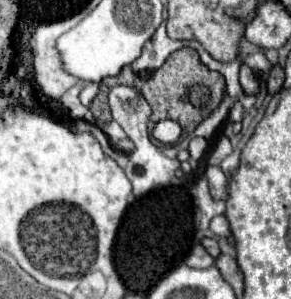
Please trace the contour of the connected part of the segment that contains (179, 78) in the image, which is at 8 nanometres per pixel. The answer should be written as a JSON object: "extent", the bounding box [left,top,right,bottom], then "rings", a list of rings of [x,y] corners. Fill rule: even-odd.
{"extent":[141,49,225,137],"rings":[[[179,49],[175,53],[169,55],[169,59],[149,77],[141,83],[141,95],[145,95],[147,103],[153,107],[153,121],[161,121],[161,119],[177,119],[177,123],[183,127],[183,137],[191,135],[197,125],[221,103],[223,95],[225,95],[225,79],[221,75],[217,75],[215,71],[207,69],[201,61],[195,49]],[[195,85],[207,85],[211,89],[211,101],[205,107],[195,107],[193,103],[189,103],[189,91]]]}

